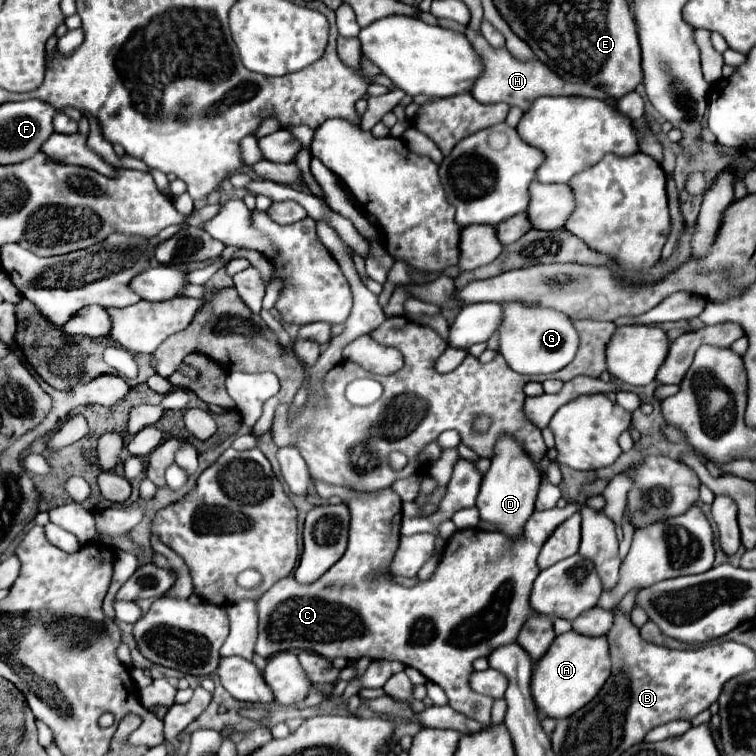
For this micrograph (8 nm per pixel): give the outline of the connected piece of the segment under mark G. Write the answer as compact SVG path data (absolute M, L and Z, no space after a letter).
M505 303L501 307L505 311L505 319L499 327L499 351L513 371L523 375L555 373L573 361L579 335L567 315L551 309L527 307L523 303Z

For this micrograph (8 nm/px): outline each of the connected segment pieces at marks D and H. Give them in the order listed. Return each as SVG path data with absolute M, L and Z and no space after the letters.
M501 435L493 447L491 467L483 475L481 491L477 497L477 509L481 513L481 519L495 523L499 531L509 537L519 537L525 521L535 511L539 483L541 483L541 473L533 463L531 455L511 435Z
M467 27L465 29L465 35L467 39L473 43L475 51L481 55L483 63L485 63L485 73L483 77L475 83L475 87L471 89L471 95L479 101L479 103L507 103L507 105L515 105L519 107L521 111L527 111L531 107L531 103L537 99L537 97L543 97L543 95L583 95L585 97L593 97L599 99L609 98L604 93L601 87L595 87L595 85L589 85L589 83L571 83L571 81L565 81L561 79L559 75L555 75L555 71L551 71L545 63L541 63L537 57L529 59L529 61L519 61L515 59L505 47L501 49L495 49L491 47L485 37Z

